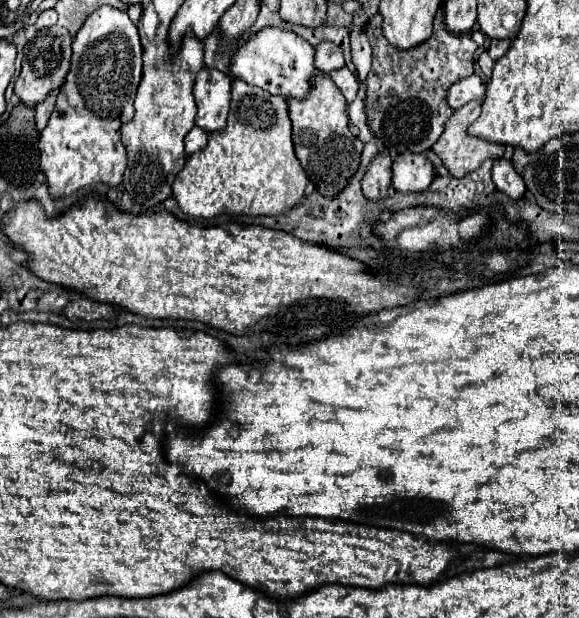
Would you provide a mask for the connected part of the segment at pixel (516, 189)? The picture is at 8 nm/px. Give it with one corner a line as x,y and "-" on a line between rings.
497,158
493,162
493,182
511,200
517,200
525,194
525,182
521,180
521,176
515,172
513,164
507,158

